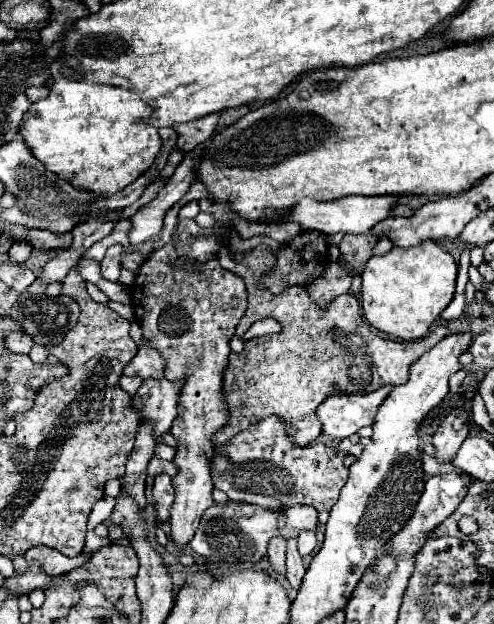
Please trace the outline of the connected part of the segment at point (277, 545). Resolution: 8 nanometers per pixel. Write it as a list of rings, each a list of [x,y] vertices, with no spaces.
[[[273,537],[269,541],[269,561],[277,573],[285,573],[285,539]]]

